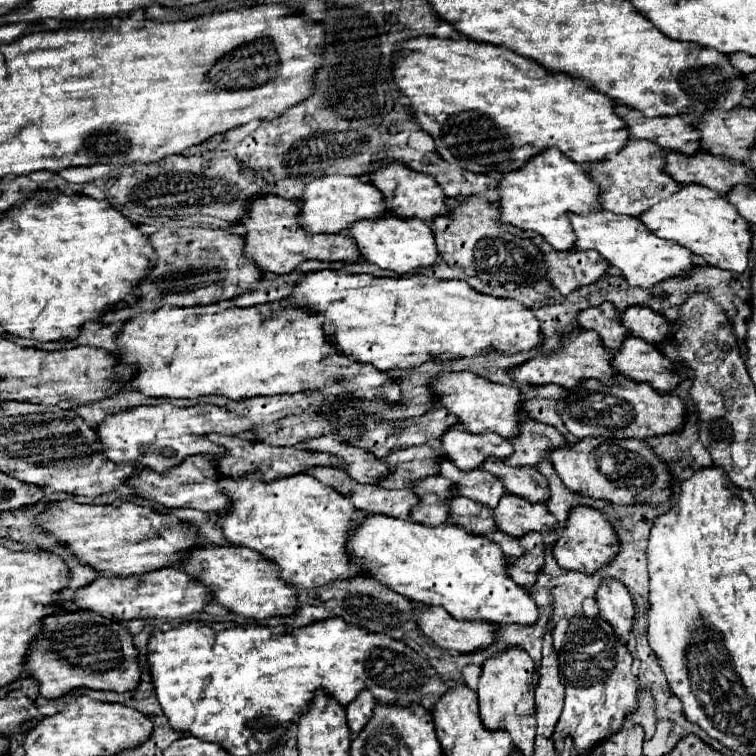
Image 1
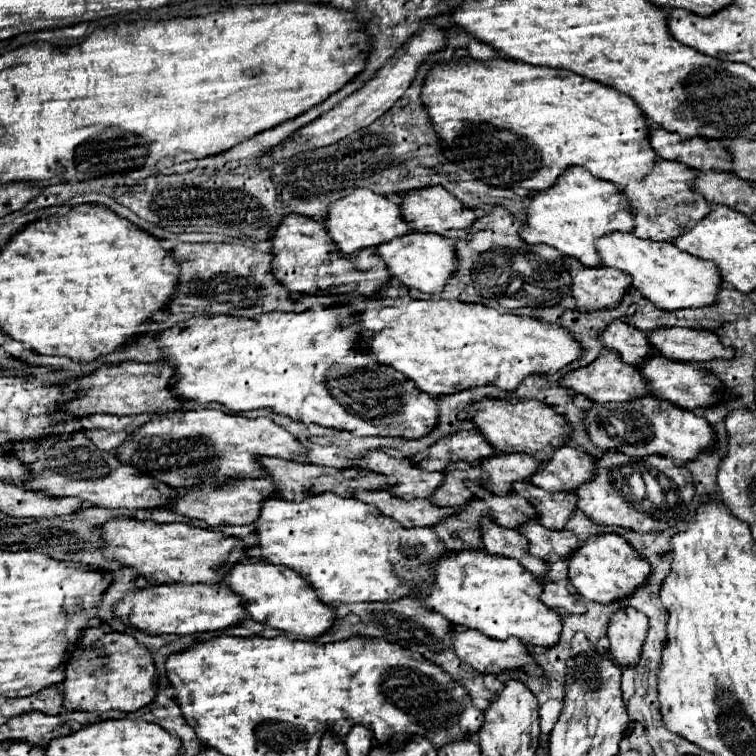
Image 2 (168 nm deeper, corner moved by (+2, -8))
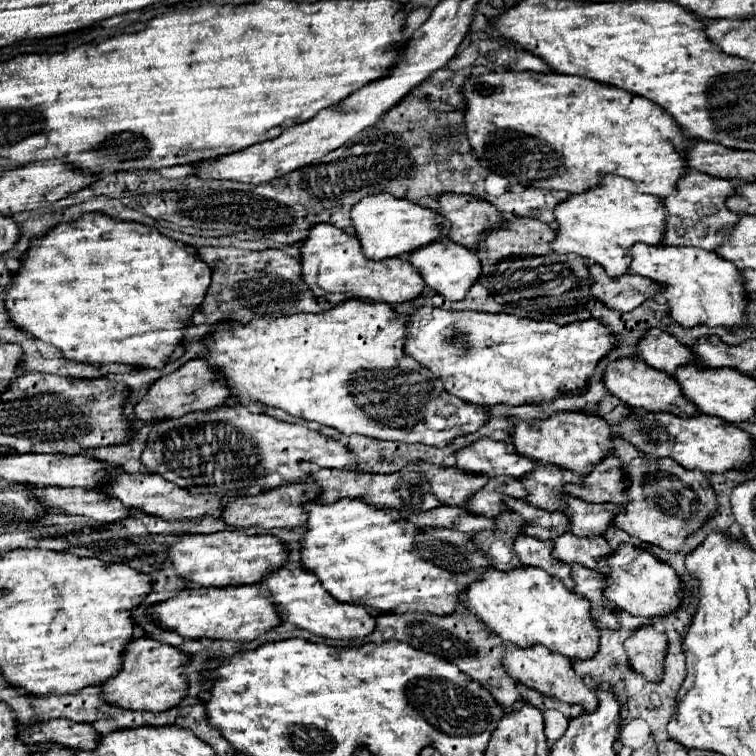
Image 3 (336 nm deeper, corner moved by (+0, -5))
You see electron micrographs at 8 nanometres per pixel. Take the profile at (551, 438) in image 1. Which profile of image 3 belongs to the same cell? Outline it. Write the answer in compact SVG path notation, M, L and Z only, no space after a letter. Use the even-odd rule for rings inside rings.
M605 456L599 464L591 468L589 474L583 476L583 482L579 486L567 484L565 492L583 500L623 504L625 496L623 496L621 462L615 456Z

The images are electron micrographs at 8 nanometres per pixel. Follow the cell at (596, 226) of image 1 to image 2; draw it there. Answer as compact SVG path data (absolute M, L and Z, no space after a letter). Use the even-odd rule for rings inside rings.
M611 233L597 239L597 251L607 267L621 269L633 277L633 287L651 299L657 309L677 311L677 309L697 309L717 303L717 293L721 289L721 273L713 261L693 257L677 249L673 243L655 243L637 239L633 233Z

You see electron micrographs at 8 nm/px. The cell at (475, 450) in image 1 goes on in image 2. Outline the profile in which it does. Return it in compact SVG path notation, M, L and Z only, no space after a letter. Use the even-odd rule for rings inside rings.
M507 453L497 455L495 459L485 459L479 467L489 473L489 483L485 487L495 495L513 493L513 483L527 481L539 469L539 461L525 453ZM533 461L533 465L531 465Z

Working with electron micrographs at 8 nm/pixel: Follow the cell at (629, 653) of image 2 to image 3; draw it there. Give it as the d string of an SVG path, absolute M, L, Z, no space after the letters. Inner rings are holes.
M641 626L625 640L625 652L635 672L643 674L647 680L659 680L663 652L667 652L667 638L653 626Z

